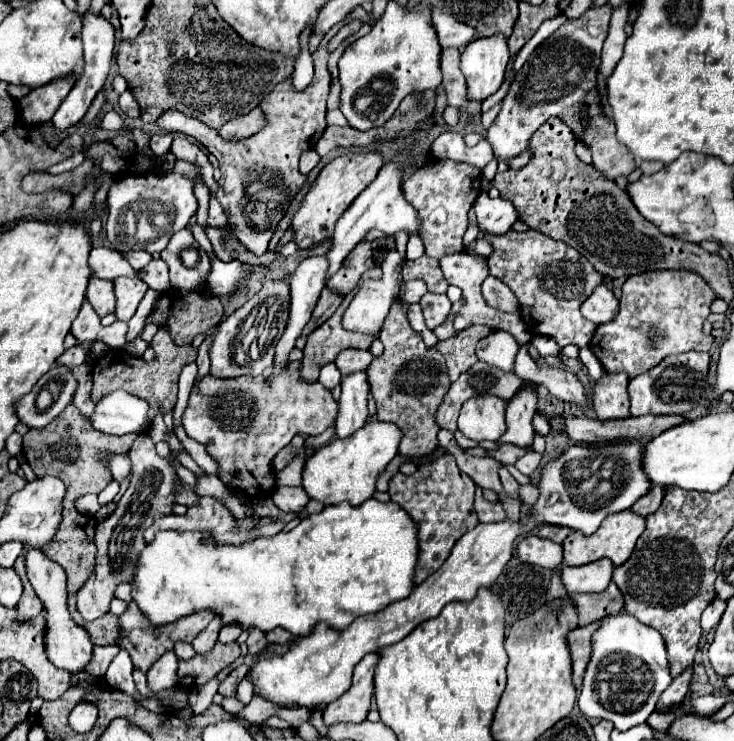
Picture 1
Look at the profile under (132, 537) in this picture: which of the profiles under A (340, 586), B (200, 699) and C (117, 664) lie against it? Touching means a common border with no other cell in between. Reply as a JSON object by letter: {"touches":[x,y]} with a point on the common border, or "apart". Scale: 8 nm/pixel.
{"A":{"touches":[137,561]},"B":"apart","C":"apart"}

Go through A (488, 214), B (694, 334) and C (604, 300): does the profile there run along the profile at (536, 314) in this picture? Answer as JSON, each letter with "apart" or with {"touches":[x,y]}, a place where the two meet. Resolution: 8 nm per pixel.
{"A":{"touches":[497,234]},"B":{"touches":[593,335]},"C":{"touches":[584,301]}}

